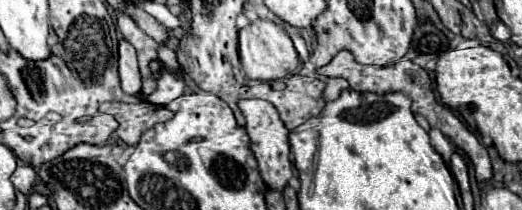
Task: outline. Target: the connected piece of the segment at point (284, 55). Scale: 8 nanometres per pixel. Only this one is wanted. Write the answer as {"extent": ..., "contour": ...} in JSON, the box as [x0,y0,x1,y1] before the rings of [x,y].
{"extent":[239,19,299,81],"contour":[[[257,19],[239,31],[239,57],[241,57],[241,67],[245,75],[257,81],[283,79],[289,73],[293,73],[299,65],[299,55],[287,31],[281,25],[273,21],[263,21],[263,19]]]}

